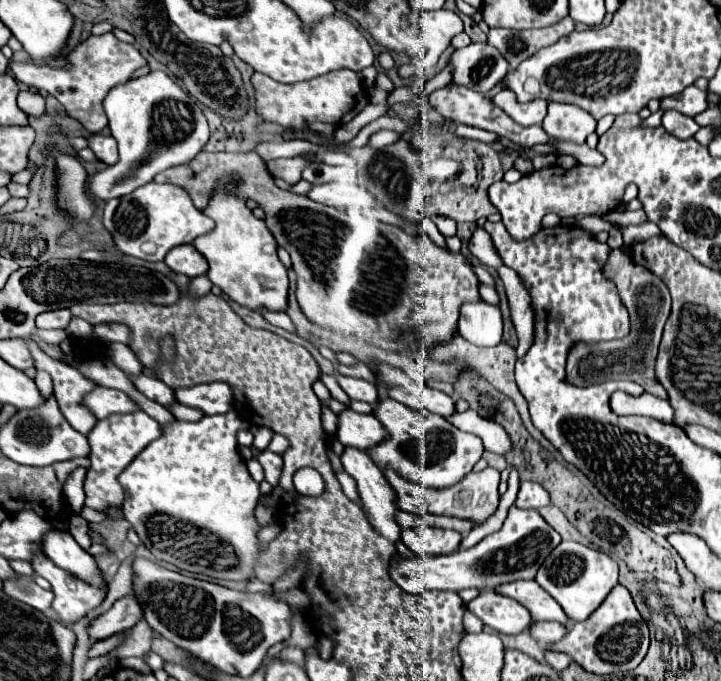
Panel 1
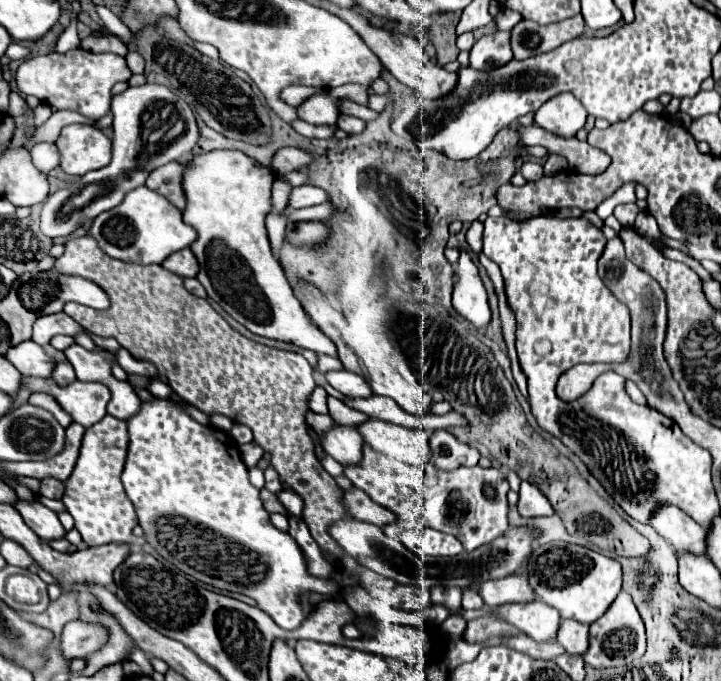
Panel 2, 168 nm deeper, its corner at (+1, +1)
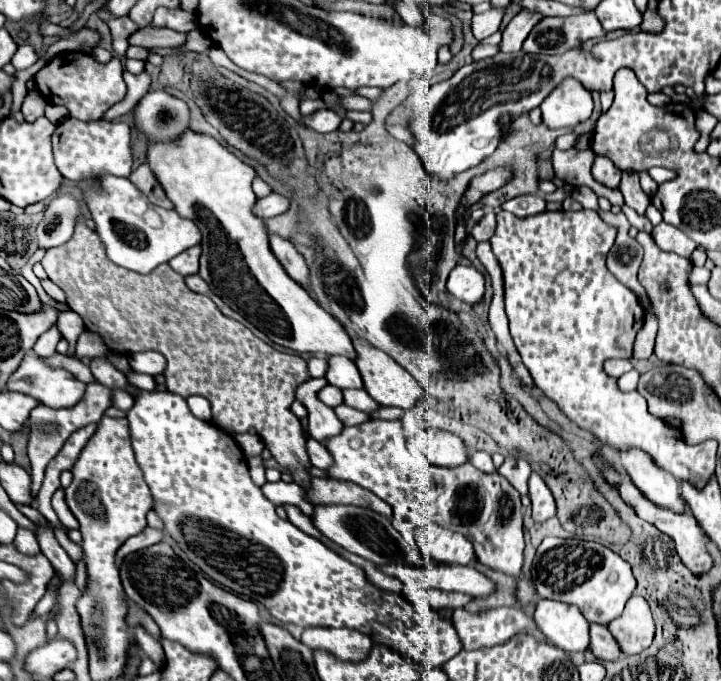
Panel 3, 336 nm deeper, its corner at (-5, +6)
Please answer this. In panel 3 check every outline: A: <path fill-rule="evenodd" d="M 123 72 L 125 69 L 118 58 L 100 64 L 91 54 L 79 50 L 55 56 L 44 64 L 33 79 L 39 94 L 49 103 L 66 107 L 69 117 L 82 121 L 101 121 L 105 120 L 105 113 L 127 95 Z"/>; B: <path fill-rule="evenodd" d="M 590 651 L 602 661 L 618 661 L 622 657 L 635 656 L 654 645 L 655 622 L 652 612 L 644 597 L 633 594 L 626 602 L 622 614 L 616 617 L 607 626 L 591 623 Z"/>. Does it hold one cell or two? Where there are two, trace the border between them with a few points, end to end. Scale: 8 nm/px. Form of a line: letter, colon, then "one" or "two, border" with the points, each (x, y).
A: one
B: two, border (607, 625), (609, 632), (622, 649), (624, 656)

